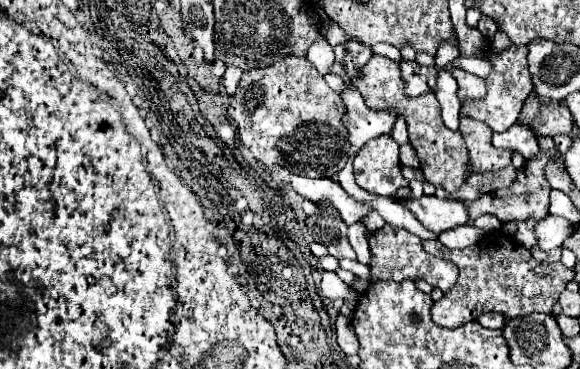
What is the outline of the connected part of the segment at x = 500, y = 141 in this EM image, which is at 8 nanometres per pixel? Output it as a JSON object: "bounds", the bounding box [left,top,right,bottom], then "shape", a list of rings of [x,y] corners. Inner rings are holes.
{"bounds":[493,124,539,158],"shape":[[[519,124],[505,130],[503,134],[493,134],[493,146],[501,148],[501,150],[519,152],[523,158],[529,158],[529,156],[537,154],[537,148],[539,148],[537,138],[531,132],[531,128],[519,126]]]}

